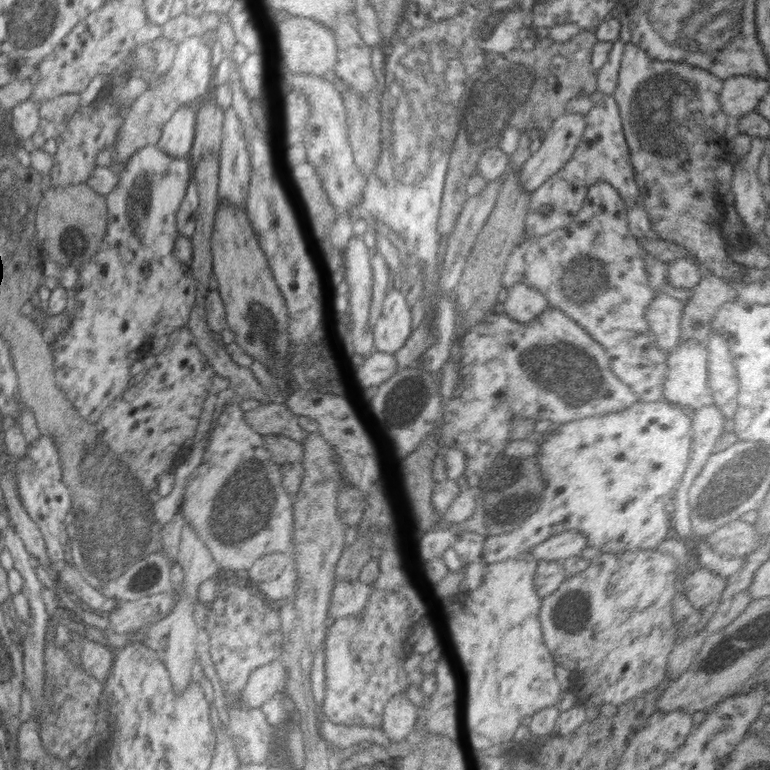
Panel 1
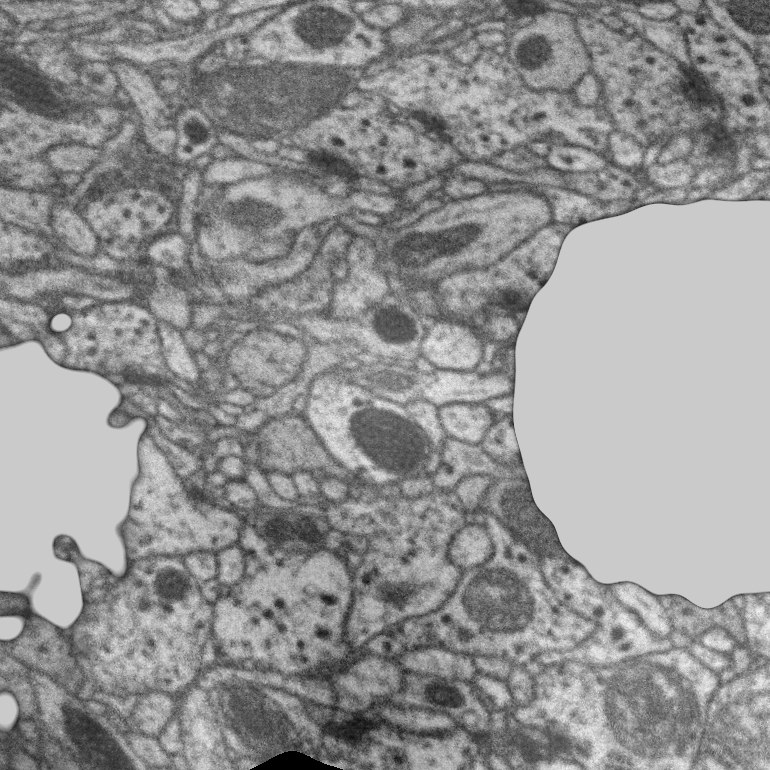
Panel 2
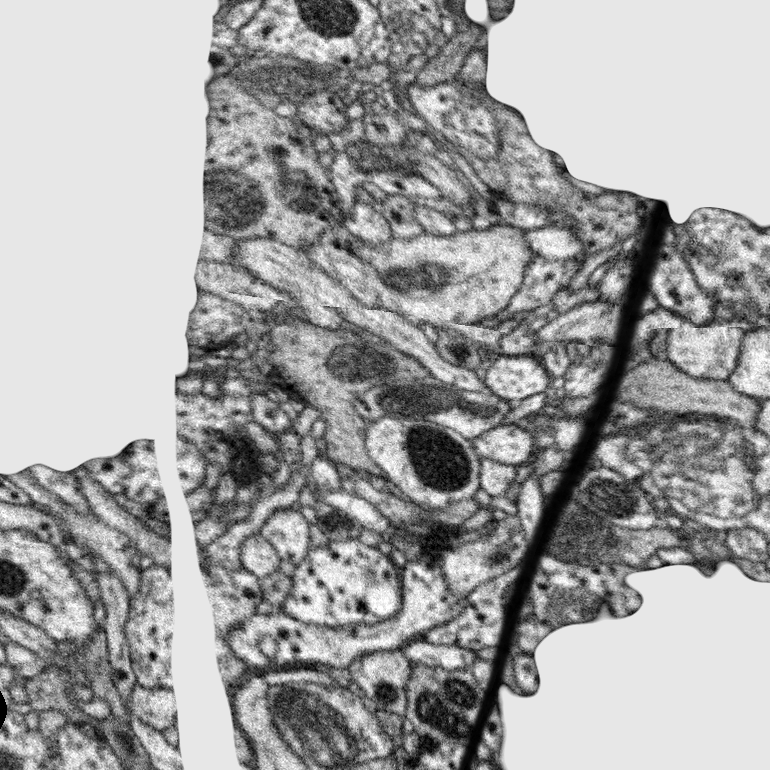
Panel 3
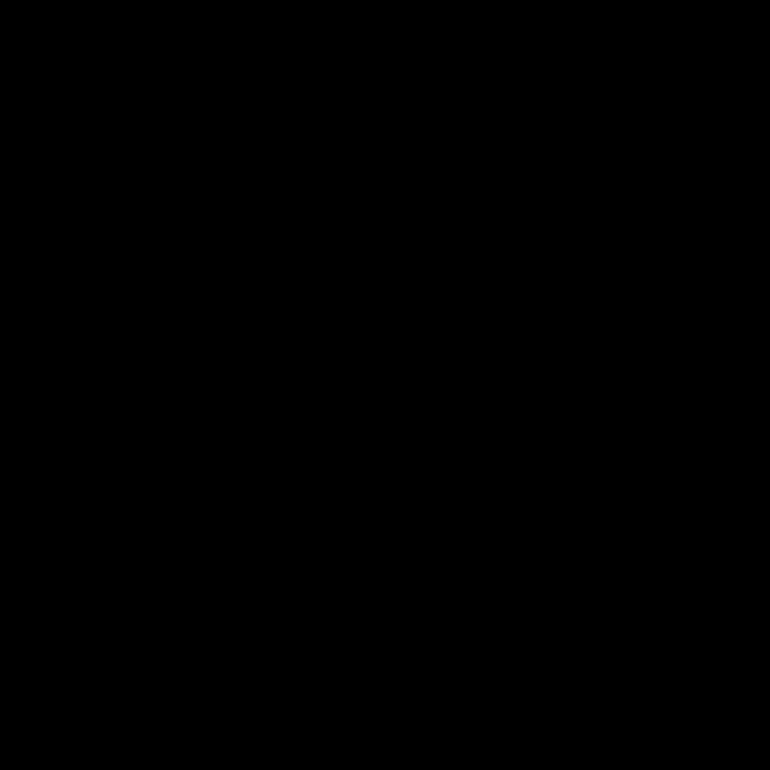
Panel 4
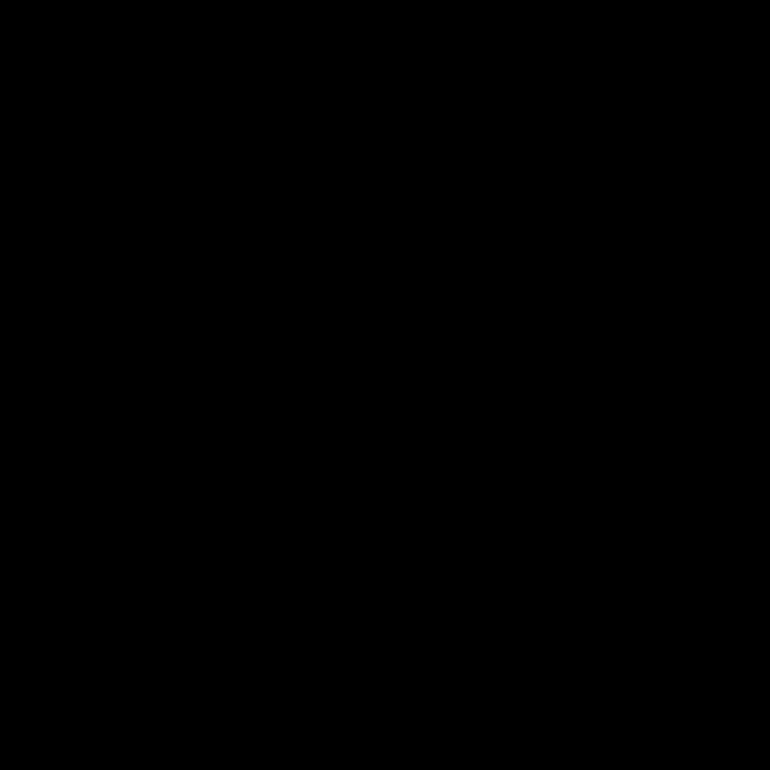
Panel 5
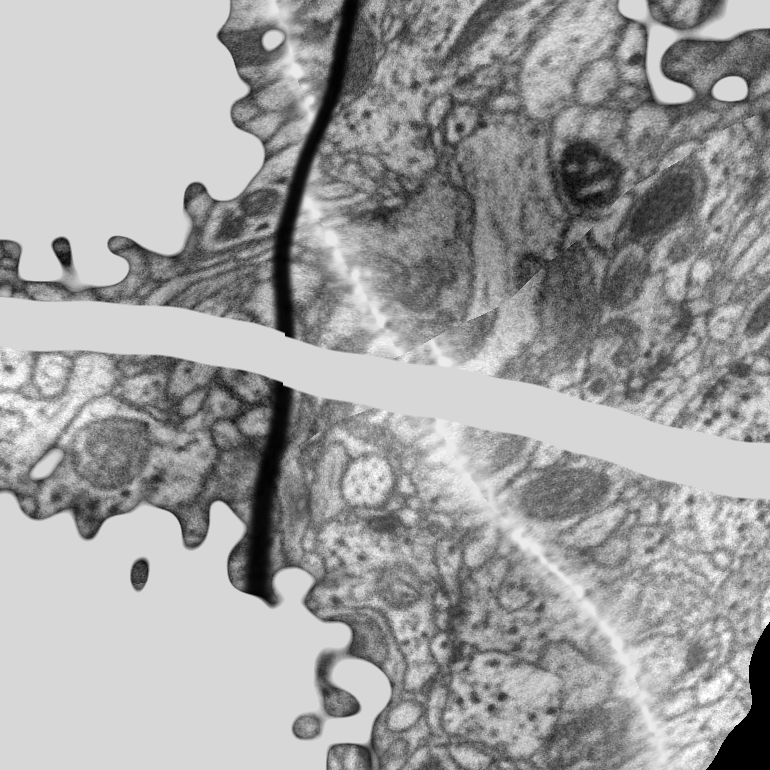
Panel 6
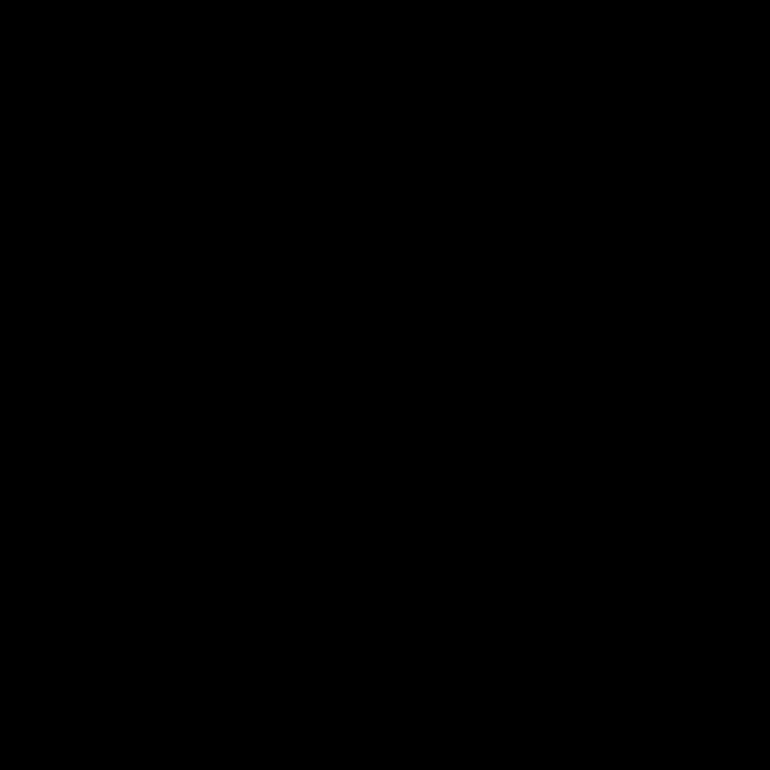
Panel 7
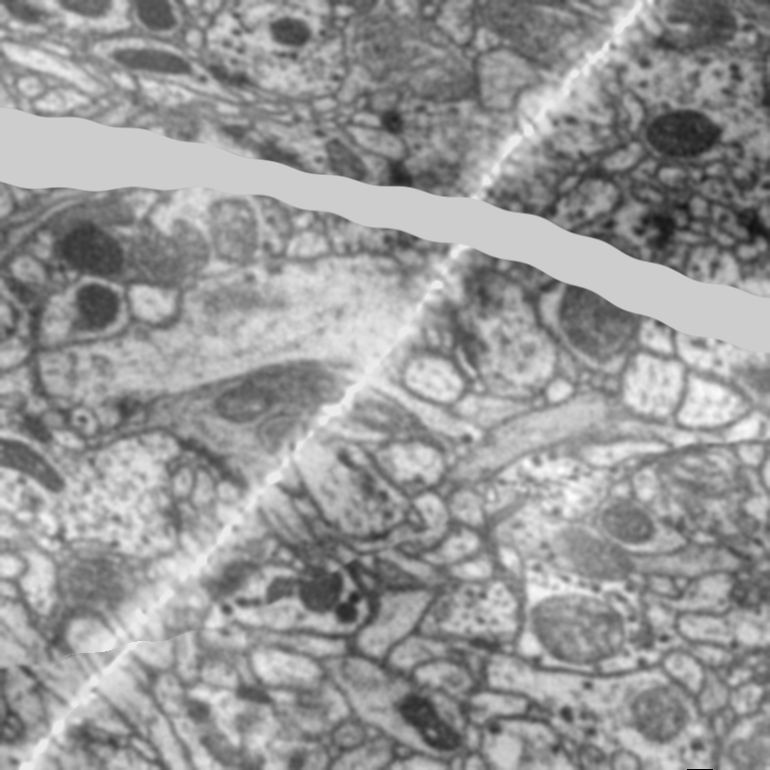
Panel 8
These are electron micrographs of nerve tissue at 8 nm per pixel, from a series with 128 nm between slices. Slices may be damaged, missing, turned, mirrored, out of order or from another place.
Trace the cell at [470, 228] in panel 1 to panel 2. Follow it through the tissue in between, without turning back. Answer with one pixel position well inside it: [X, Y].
[460, 459]

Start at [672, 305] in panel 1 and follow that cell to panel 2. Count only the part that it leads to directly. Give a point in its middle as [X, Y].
[445, 663]

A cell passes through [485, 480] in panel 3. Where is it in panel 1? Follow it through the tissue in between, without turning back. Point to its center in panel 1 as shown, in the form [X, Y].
[374, 371]

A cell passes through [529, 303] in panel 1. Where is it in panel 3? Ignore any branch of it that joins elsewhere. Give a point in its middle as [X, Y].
[463, 569]

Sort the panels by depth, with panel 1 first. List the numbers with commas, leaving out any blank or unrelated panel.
1, 2, 3, 8, 6

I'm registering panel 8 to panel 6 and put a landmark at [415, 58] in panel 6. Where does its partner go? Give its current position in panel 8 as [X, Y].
[50, 498]

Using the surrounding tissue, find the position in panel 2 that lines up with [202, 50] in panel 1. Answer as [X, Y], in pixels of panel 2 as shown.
[697, 180]

